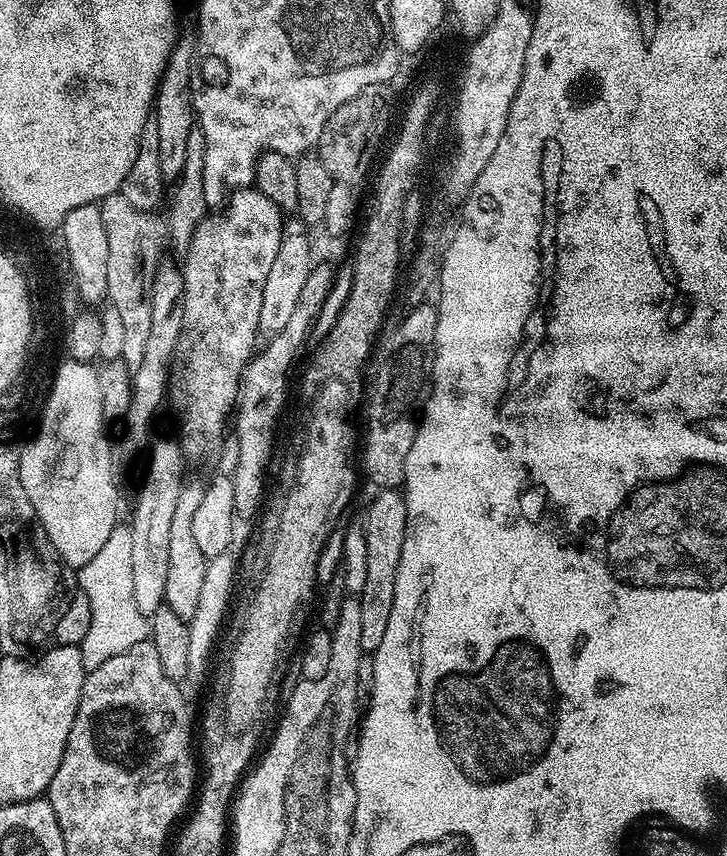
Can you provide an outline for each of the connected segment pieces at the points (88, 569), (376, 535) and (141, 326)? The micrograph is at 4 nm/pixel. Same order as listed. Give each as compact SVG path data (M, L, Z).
M117 526L110 538L106 538L102 550L78 570L79 591L90 598L90 630L78 645L85 669L102 666L106 658L114 658L114 654L122 654L122 650L130 650L130 646L138 646L138 642L149 639L149 617L144 616L142 610L138 610L138 602L134 602L131 538L131 527Z
M380 490L375 494L377 496L373 498L372 505L369 506L368 513L365 514L364 521L362 521L364 537L366 538L366 586L358 593L358 599L362 606L362 650L365 654L376 653L378 645L386 634L386 626L390 626L390 610L394 606L394 578L398 578L398 558L402 558L402 542L406 542L406 502L403 495L396 490Z
M120 192L110 194L99 203L100 213L102 214L102 223L106 229L106 286L108 287L107 299L110 301L110 307L118 310L122 317L122 327L124 329L122 341L122 354L120 360L127 365L129 369L136 368L138 362L142 362L142 353L146 351L146 341L150 335L150 293L154 274L160 269L162 261L165 259L164 247L168 244L168 224L162 217L156 216L155 211L139 212Z

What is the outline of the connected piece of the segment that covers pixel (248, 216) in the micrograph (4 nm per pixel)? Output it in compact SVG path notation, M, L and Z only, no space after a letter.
M255 187L237 190L228 197L226 203L219 209L220 212L209 214L201 220L198 227L194 230L192 241L188 243L182 271L184 274L184 332L180 336L180 347L176 354L174 367L170 372L170 408L176 411L176 416L180 419L180 436L178 443L184 450L185 457L189 461L200 460L203 456L208 456L217 451L225 440L226 430L224 427L228 424L228 415L232 412L236 400L240 396L240 386L244 370L248 366L249 360L252 359L257 351L256 336L258 337L258 310L262 310L262 286L266 286L266 278L270 275L270 266L274 263L274 257L278 254L278 246L284 241L286 229L284 229L285 213L281 211L280 206L271 201L270 198L257 191Z

